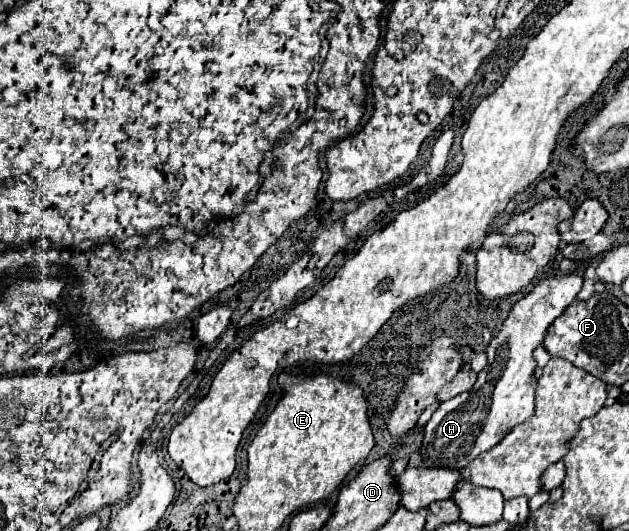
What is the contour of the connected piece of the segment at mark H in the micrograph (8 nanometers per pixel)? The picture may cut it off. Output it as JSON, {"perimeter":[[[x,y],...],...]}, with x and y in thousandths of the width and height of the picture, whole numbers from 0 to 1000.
{"perimeter":[[[940,488],[924,492],[921,510],[911,518],[886,518],[860,529],[838,559],[816,574],[793,631],[774,653],[777,687],[762,702],[752,733],[701,759],[676,800],[669,861],[679,879],[733,887],[752,868],[752,861],[790,838],[809,812],[816,812],[819,800],[847,785],[854,733],[854,714],[847,710],[847,695],[854,691],[847,657],[863,642],[870,616],[924,548],[927,510],[936,495]]]}

